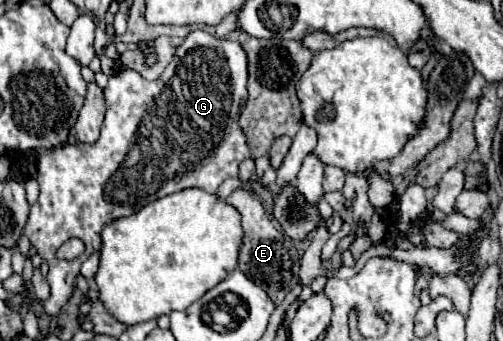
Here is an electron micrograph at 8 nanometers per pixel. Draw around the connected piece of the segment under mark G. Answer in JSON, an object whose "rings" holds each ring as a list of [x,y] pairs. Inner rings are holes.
{"rings":[[[195,29],[177,47],[173,61],[157,81],[145,81],[139,73],[125,69],[115,71],[115,75],[109,77],[109,85],[105,89],[105,123],[95,145],[61,145],[59,149],[45,151],[39,157],[37,181],[41,191],[39,199],[31,205],[25,235],[31,239],[37,253],[49,263],[47,281],[51,285],[51,297],[43,307],[51,317],[59,317],[71,299],[81,263],[87,261],[91,253],[101,251],[101,231],[105,223],[133,215],[143,205],[187,187],[201,187],[215,193],[227,177],[239,175],[239,165],[249,157],[249,145],[239,127],[239,115],[247,103],[247,65],[247,53],[237,39],[219,39],[207,31]],[[71,237],[85,243],[85,253],[73,261],[57,259],[57,249]]]}

